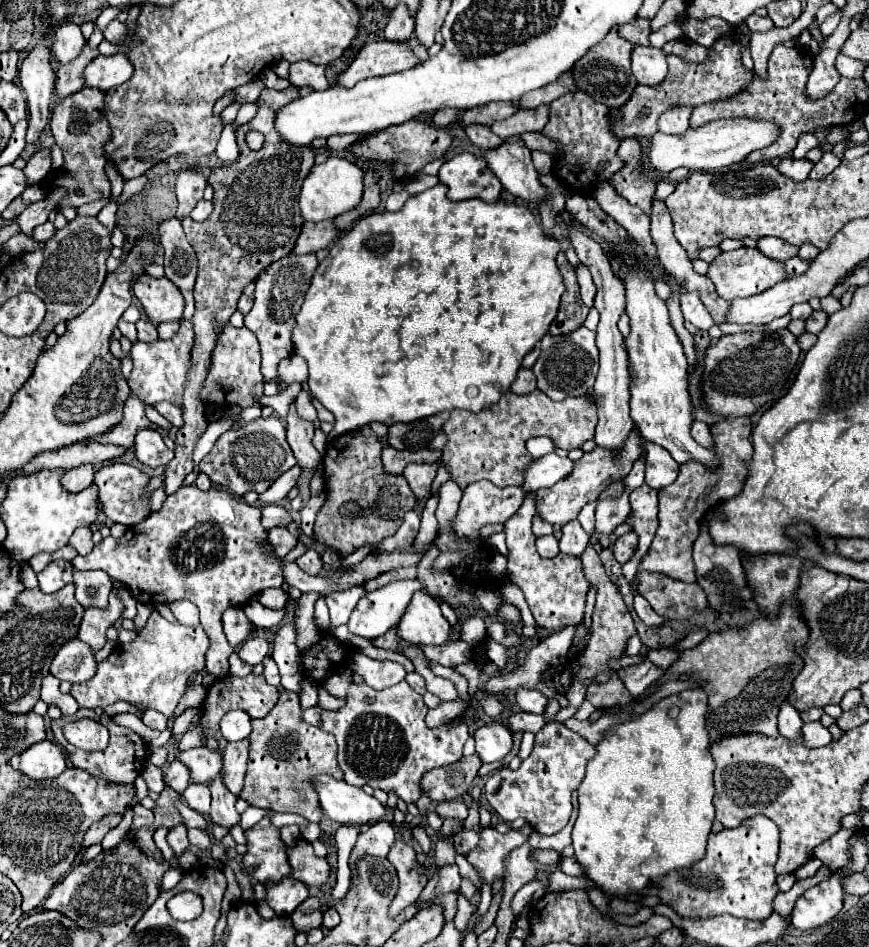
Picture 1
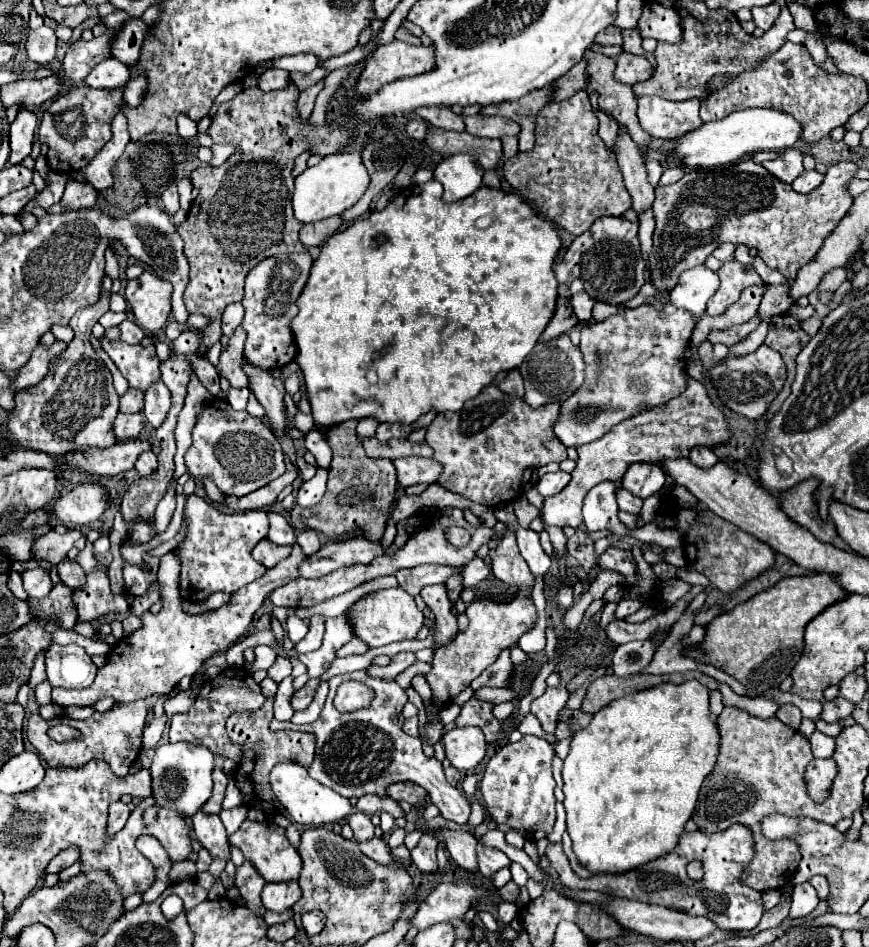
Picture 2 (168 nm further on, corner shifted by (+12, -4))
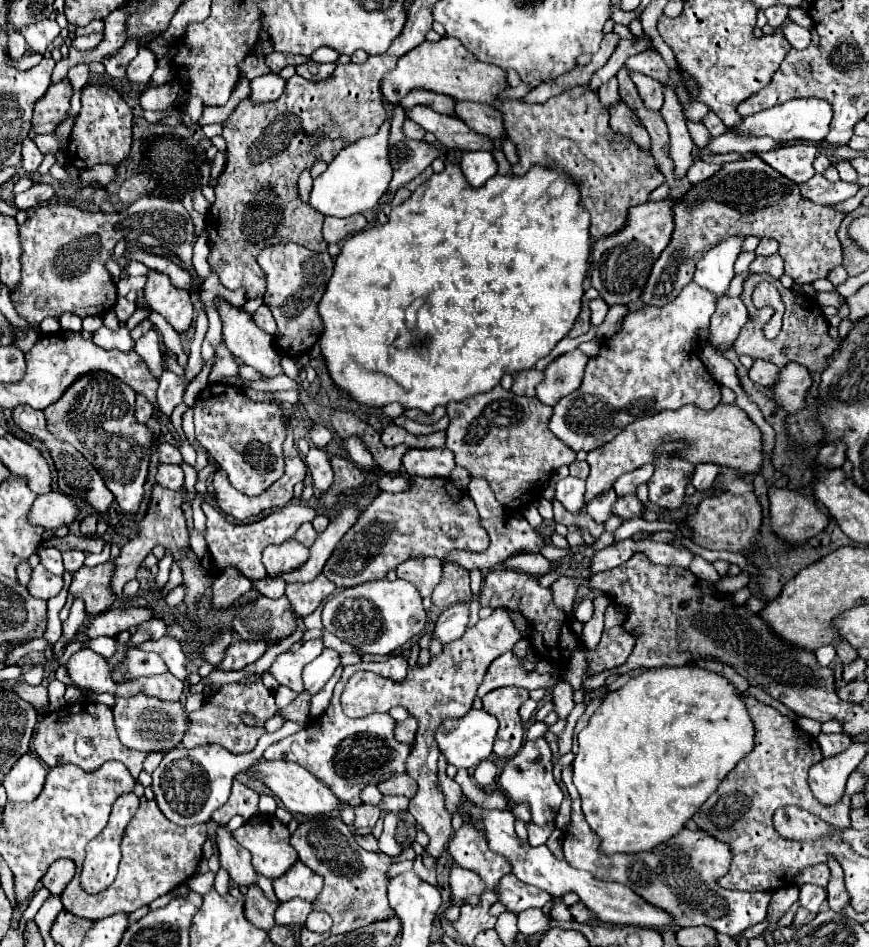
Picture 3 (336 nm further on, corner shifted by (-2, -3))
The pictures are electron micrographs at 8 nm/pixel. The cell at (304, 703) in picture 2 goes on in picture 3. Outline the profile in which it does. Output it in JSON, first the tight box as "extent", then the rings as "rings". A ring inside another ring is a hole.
{"extent":[278,693,310,725],"rings":[[[300,693],[288,707],[278,711],[278,715],[282,715],[286,721],[296,721],[300,725],[304,725],[308,713],[310,713],[310,693]]]}

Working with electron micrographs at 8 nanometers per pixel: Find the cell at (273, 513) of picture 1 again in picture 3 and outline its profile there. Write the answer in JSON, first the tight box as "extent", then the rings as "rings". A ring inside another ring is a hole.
{"extent":[294,523,318,547],"rings":[[[304,523],[304,525],[298,529],[298,533],[296,533],[294,539],[296,539],[298,543],[302,543],[304,547],[310,547],[310,545],[314,545],[316,537],[318,537],[318,533],[314,531],[312,523]]]}

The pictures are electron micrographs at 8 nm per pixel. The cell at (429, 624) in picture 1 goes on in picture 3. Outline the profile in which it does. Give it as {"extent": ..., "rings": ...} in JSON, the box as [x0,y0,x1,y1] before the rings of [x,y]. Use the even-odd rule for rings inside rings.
{"extent":[322,579,426,655],"rings":[[[380,579],[348,587],[326,601],[322,609],[322,623],[324,629],[362,653],[390,655],[424,631],[426,611],[422,605],[422,597],[414,589],[414,585],[402,579]]]}

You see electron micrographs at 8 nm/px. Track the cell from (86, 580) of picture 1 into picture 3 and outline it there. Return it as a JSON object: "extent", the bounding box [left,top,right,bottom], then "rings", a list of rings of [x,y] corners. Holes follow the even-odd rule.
{"extent":[62,551,84,571],"rings":[[[64,551],[62,553],[62,559],[64,559],[64,567],[66,571],[78,571],[82,567],[82,561],[84,561],[84,553],[82,551]]]}

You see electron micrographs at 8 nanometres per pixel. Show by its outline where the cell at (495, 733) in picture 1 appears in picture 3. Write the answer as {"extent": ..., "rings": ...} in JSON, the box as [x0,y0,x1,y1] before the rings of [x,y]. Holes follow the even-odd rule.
{"extent":[434,709,498,769],"rings":[[[470,709],[470,713],[466,713],[460,719],[446,719],[440,723],[440,727],[434,731],[434,739],[438,743],[440,753],[446,757],[448,765],[454,767],[464,767],[464,769],[472,769],[476,767],[480,761],[484,761],[490,753],[492,753],[492,745],[494,745],[494,735],[498,731],[498,721],[486,713],[486,711],[474,711]]]}

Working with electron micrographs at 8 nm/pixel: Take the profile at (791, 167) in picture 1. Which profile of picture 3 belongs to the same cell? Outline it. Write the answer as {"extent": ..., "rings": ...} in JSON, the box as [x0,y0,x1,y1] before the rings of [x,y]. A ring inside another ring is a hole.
{"extent":[756,143,816,185],"rings":[[[794,143],[780,147],[770,153],[756,153],[762,161],[766,161],[772,169],[776,169],[780,175],[788,177],[796,185],[806,183],[814,175],[814,157],[816,157],[816,147],[810,143]]]}

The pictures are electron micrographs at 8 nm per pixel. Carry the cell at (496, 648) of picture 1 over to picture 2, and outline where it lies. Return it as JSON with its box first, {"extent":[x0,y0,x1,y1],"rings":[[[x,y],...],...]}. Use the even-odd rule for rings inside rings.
{"extent":[472,650,512,690],"rings":[[[502,650],[498,660],[488,666],[474,682],[472,682],[472,688],[478,690],[482,686],[490,686],[490,688],[504,688],[508,686],[508,678],[510,678],[510,672],[512,672],[512,662],[510,662],[510,650]]]}

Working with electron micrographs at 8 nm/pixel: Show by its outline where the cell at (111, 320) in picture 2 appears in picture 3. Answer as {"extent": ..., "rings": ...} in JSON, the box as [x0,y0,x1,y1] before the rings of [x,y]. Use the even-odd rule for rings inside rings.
{"extent":[114,297,136,323],"rings":[[[118,297],[116,305],[114,305],[114,311],[116,311],[116,315],[118,315],[120,323],[124,323],[124,321],[126,321],[134,311],[136,311],[136,303],[126,301],[126,297]]]}

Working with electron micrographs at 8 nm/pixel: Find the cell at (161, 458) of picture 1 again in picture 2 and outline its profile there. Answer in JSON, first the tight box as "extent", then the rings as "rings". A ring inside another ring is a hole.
{"extent":[136,450,158,476],"rings":[[[146,450],[144,454],[140,454],[140,458],[136,460],[136,472],[140,474],[140,476],[148,476],[148,474],[152,474],[154,470],[156,470],[156,466],[158,466],[158,460],[156,460],[156,454],[152,452],[152,450]]]}

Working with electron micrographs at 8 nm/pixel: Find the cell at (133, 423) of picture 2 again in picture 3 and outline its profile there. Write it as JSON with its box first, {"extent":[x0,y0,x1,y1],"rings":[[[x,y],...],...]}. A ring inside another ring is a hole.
{"extent":[136,393,154,423],"rings":[[[136,393],[136,419],[146,423],[154,413],[154,405],[150,401],[146,401],[140,393]]]}

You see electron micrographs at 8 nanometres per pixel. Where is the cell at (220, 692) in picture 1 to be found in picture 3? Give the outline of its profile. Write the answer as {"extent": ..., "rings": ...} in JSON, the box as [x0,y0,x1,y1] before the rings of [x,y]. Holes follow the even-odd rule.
{"extent":[182,681,278,753],"rings":[[[258,681],[254,685],[238,685],[238,683],[224,685],[222,691],[208,697],[198,711],[188,715],[190,717],[190,729],[184,735],[182,745],[186,749],[194,749],[194,747],[218,743],[218,745],[226,747],[230,753],[250,753],[256,747],[256,741],[260,739],[260,735],[264,733],[266,719],[270,719],[276,713],[278,713],[278,707],[274,703],[274,693],[270,689],[266,689],[262,685],[262,681]],[[242,713],[252,715],[258,725],[242,725],[238,721],[238,717]]]}

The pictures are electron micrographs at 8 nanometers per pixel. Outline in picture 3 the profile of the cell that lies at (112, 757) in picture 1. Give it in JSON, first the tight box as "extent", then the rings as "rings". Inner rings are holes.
{"extent":[32,701,146,779],"rings":[[[90,701],[64,705],[62,709],[48,713],[40,721],[34,733],[32,745],[34,745],[34,753],[38,755],[38,759],[42,759],[48,767],[54,767],[58,763],[74,763],[82,767],[84,771],[94,771],[94,769],[100,769],[106,761],[114,759],[114,761],[124,763],[134,779],[138,779],[142,771],[142,763],[146,759],[146,753],[126,749],[118,741],[112,709],[108,705],[90,703]]]}

